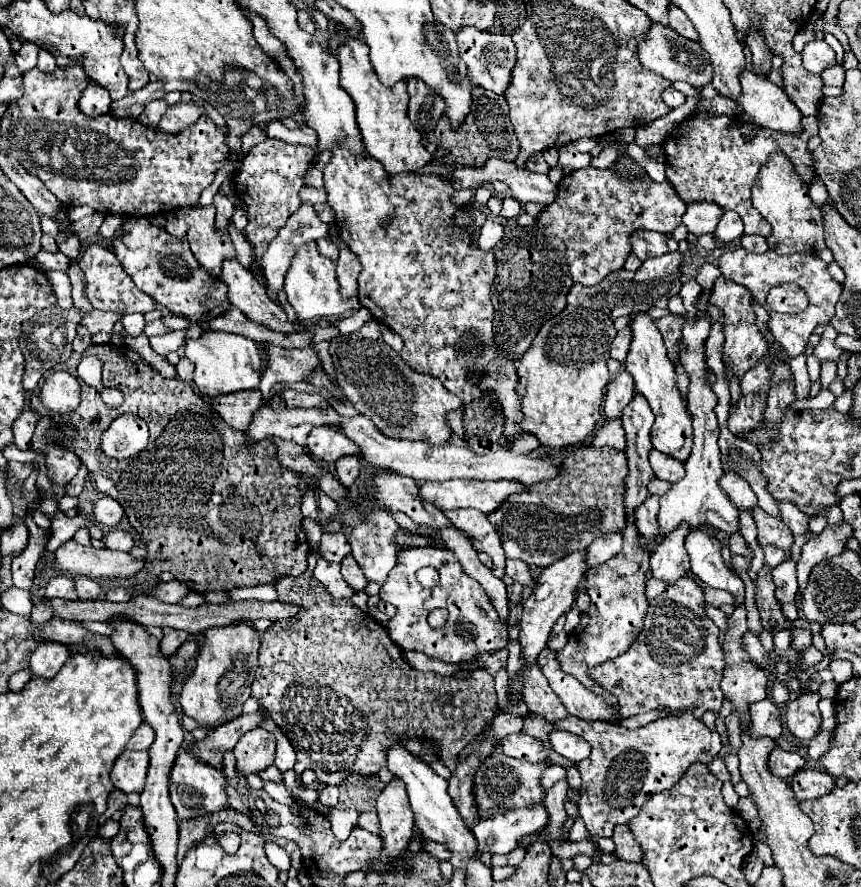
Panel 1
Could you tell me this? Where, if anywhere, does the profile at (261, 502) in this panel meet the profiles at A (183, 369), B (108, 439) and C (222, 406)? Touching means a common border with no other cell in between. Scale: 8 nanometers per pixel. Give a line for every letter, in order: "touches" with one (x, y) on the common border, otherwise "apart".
A: touches (183, 379)
B: touches (139, 451)
C: touches (223, 419)

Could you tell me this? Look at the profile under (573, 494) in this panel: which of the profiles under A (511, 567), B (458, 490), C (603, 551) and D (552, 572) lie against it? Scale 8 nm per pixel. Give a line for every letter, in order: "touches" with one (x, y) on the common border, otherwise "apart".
A: touches (519, 559)
B: touches (506, 500)
C: touches (603, 533)
D: touches (565, 555)

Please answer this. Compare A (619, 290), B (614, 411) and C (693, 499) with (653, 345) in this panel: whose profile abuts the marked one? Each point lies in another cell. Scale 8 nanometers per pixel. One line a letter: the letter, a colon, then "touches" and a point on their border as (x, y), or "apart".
A: touches (638, 313)
B: touches (632, 378)
C: touches (692, 433)

